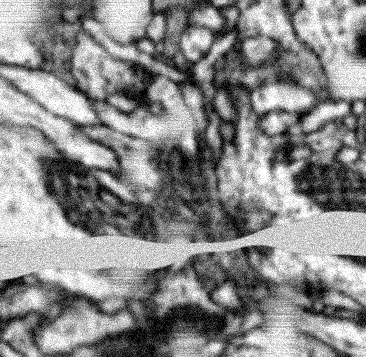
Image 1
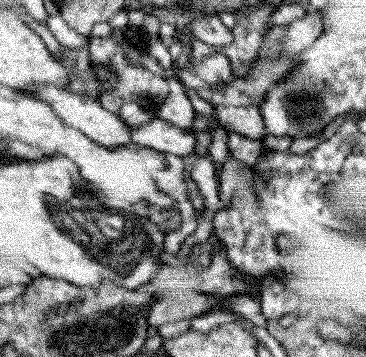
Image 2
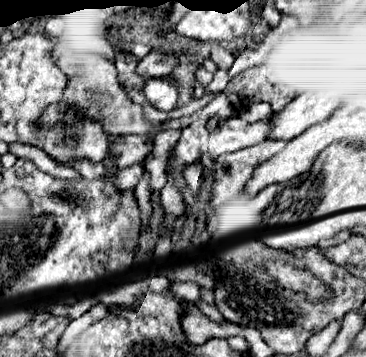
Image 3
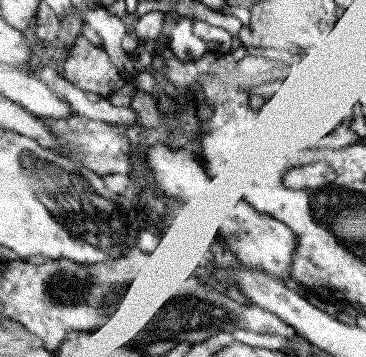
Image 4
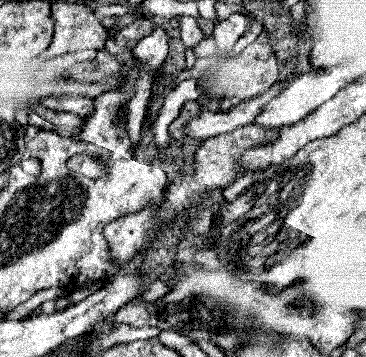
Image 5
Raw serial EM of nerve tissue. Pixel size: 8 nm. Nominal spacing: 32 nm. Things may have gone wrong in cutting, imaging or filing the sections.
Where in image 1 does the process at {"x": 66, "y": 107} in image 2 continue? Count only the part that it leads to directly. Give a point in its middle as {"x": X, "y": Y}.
{"x": 55, "y": 96}

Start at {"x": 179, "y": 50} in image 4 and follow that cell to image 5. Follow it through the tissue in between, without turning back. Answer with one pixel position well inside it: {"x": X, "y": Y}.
{"x": 152, "y": 49}

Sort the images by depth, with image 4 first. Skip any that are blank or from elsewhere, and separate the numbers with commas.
4, 5, 1, 3, 2

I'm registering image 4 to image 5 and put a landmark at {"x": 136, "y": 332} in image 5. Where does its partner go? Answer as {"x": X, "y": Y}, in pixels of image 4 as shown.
{"x": 261, "y": 339}

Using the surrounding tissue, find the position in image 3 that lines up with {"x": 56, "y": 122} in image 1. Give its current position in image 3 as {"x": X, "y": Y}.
{"x": 318, "y": 132}

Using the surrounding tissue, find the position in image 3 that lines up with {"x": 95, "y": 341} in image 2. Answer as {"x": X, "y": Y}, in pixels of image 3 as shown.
{"x": 262, "y": 309}

